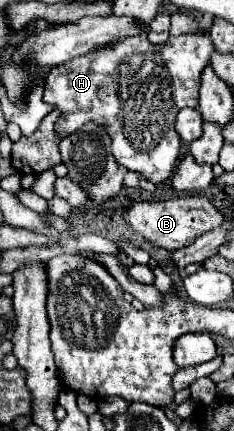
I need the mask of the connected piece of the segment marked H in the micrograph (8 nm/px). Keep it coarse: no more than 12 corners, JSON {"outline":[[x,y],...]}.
{"outline":[[208,30],[52,68],[60,136],[106,124],[118,164],[172,174]]}

